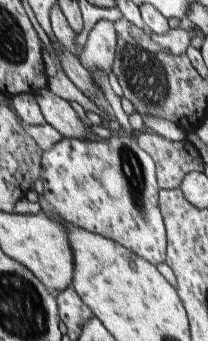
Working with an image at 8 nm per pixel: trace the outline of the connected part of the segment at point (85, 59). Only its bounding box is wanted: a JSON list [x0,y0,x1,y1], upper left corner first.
[78,19,118,92]

